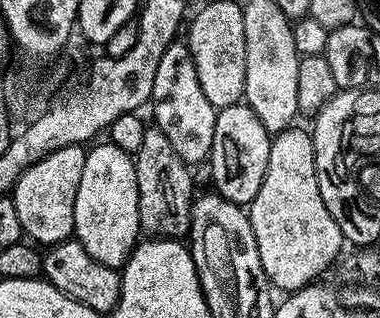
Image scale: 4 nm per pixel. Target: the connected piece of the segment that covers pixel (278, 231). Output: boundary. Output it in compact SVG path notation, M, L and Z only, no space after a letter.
M294 129L280 130L272 137L265 180L261 180L257 196L249 203L249 217L257 240L257 252L261 256L261 268L268 283L282 292L302 291L333 266L339 249L345 246L341 228L337 228L337 220L329 216L329 208L325 208L325 200L321 200L321 188L317 188L315 139L308 131L306 134L303 130Z

